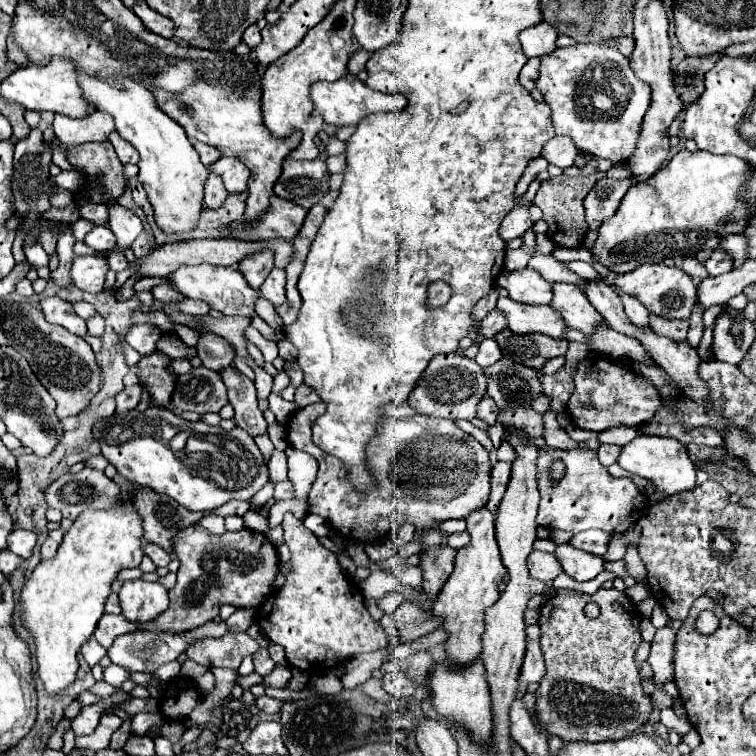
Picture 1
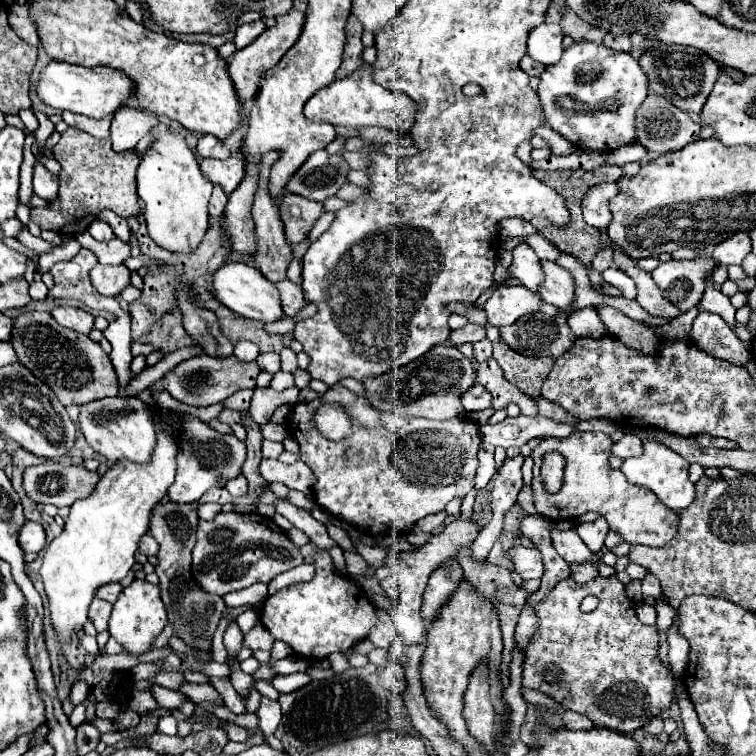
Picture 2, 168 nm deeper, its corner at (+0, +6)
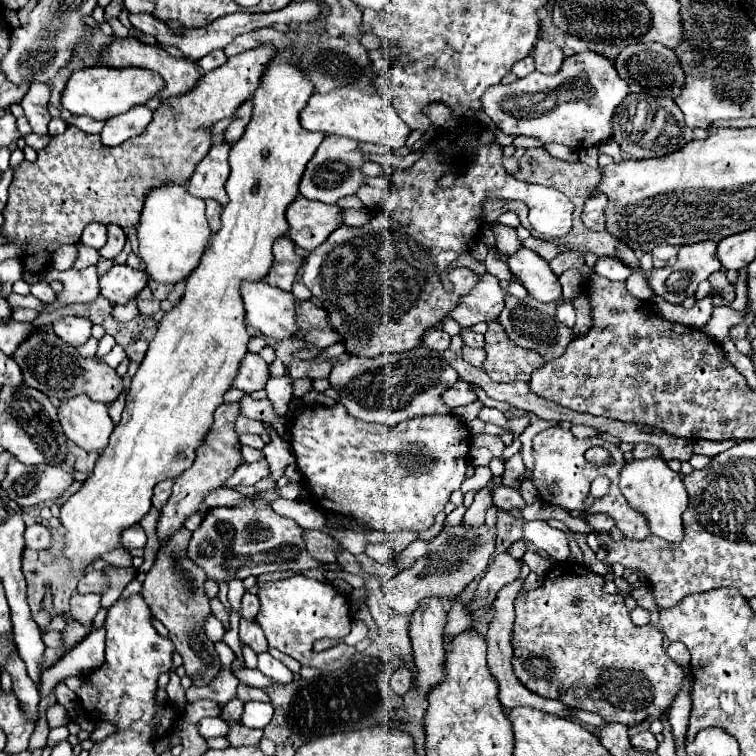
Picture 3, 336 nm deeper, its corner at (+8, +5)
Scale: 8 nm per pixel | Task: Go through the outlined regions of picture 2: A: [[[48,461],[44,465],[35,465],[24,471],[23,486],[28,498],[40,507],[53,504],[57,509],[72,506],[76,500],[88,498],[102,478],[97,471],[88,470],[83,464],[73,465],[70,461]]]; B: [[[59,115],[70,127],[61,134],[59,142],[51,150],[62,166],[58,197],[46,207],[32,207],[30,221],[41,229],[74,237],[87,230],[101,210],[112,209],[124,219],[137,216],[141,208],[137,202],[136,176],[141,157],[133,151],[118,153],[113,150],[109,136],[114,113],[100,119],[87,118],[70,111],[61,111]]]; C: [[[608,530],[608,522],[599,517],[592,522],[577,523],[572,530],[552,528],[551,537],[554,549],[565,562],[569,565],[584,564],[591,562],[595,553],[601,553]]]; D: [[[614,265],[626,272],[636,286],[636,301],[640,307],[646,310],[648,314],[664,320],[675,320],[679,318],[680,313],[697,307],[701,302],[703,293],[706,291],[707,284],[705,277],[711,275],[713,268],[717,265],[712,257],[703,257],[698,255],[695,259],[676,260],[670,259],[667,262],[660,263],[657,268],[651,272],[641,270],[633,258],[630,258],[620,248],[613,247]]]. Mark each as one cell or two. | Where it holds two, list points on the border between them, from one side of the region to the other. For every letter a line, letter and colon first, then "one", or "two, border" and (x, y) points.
A: one
B: two, border (70, 127), (82, 129), (93, 137), (108, 139)
C: two, border (575, 529), (577, 535), (594, 553)
D: two, border (649, 272), (660, 293), (681, 312)

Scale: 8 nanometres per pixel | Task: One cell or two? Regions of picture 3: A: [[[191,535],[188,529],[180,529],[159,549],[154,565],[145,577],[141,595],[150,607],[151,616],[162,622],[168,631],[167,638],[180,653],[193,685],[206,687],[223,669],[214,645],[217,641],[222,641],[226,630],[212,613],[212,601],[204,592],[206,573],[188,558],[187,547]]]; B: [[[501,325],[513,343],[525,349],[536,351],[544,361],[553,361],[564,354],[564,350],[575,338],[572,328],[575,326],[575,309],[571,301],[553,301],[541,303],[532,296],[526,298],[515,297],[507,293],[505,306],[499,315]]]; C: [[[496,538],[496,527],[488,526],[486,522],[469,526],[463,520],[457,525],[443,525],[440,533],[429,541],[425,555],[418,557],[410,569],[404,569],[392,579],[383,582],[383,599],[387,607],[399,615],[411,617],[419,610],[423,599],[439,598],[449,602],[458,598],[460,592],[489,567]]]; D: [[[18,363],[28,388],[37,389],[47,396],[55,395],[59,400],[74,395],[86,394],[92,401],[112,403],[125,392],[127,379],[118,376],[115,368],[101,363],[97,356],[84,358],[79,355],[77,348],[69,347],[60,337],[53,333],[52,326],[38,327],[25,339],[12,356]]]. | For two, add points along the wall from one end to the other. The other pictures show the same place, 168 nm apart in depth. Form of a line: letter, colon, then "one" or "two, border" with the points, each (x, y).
A: two, border (211, 612), (205, 618), (202, 628), (214, 643)
B: two, border (565, 301), (561, 301), (556, 306), (555, 316), (565, 326), (571, 328)
C: one
D: one

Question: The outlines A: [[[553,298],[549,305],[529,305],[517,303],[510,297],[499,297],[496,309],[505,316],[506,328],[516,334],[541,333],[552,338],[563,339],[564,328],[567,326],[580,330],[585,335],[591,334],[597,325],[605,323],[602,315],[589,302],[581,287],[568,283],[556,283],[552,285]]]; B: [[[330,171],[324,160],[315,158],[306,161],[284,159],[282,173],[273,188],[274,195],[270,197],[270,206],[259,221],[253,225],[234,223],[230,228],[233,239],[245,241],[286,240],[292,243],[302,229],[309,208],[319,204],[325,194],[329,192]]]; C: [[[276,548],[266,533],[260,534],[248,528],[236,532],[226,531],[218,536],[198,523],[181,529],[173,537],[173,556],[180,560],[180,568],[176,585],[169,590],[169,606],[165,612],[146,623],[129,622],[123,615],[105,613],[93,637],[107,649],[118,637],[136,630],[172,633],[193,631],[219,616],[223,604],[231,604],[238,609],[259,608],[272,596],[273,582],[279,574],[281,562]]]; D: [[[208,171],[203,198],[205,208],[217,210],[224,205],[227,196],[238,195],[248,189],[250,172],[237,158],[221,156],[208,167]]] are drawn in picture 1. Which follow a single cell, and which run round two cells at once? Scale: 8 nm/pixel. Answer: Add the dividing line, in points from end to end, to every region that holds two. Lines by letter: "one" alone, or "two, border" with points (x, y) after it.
A: two, border (549, 306), (559, 313), (566, 326)
B: two, border (274, 195), (289, 199), (308, 209)
C: one
D: two, border (209, 173), (213, 172), (221, 179), (228, 195)

